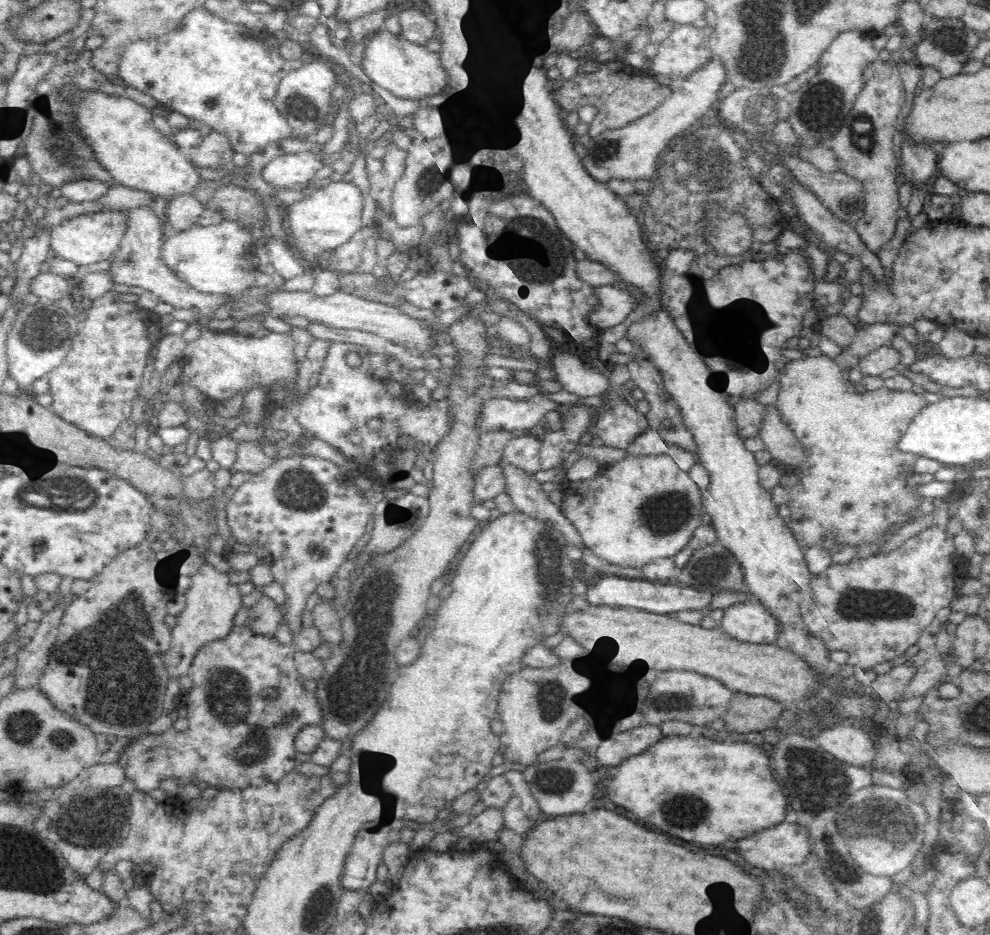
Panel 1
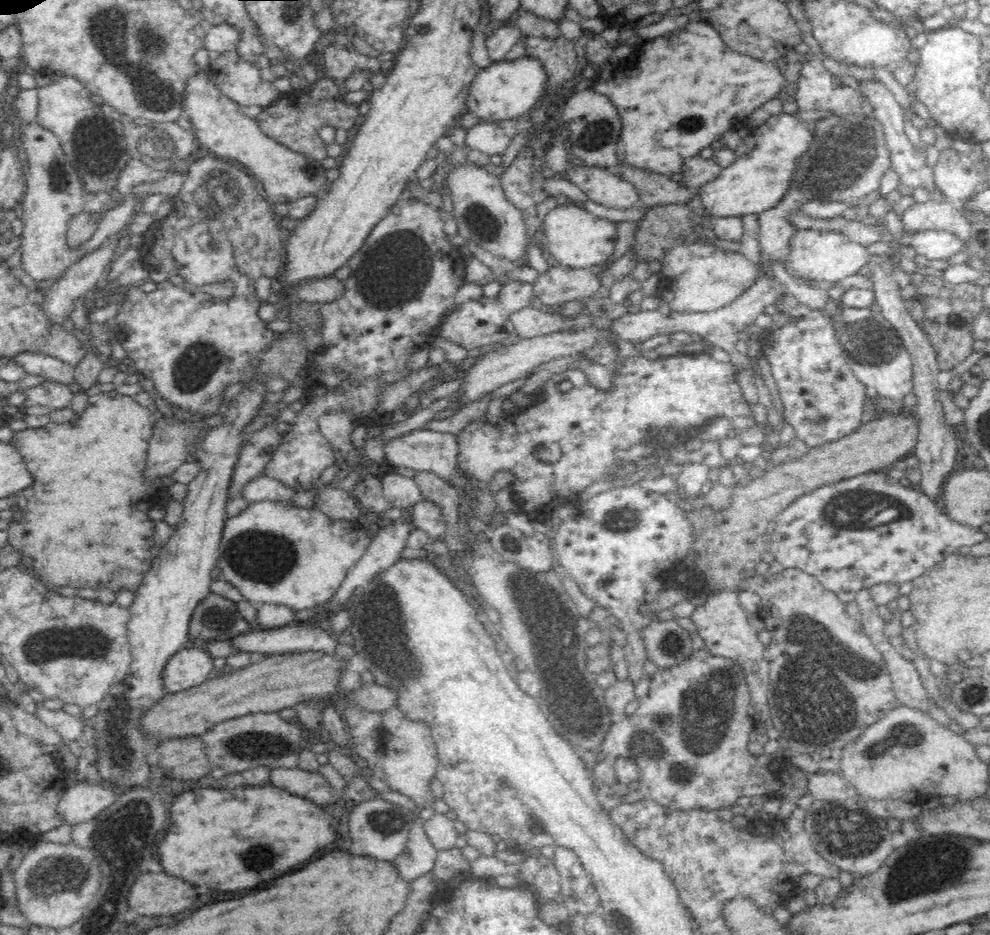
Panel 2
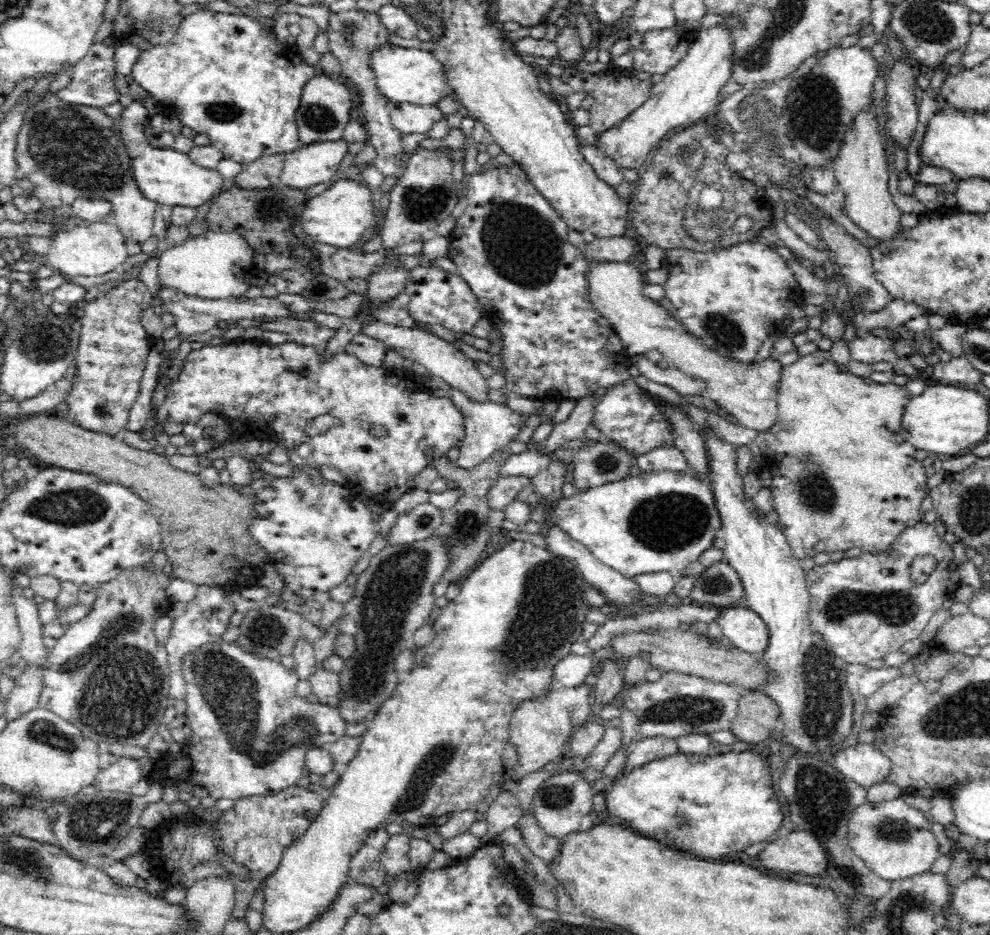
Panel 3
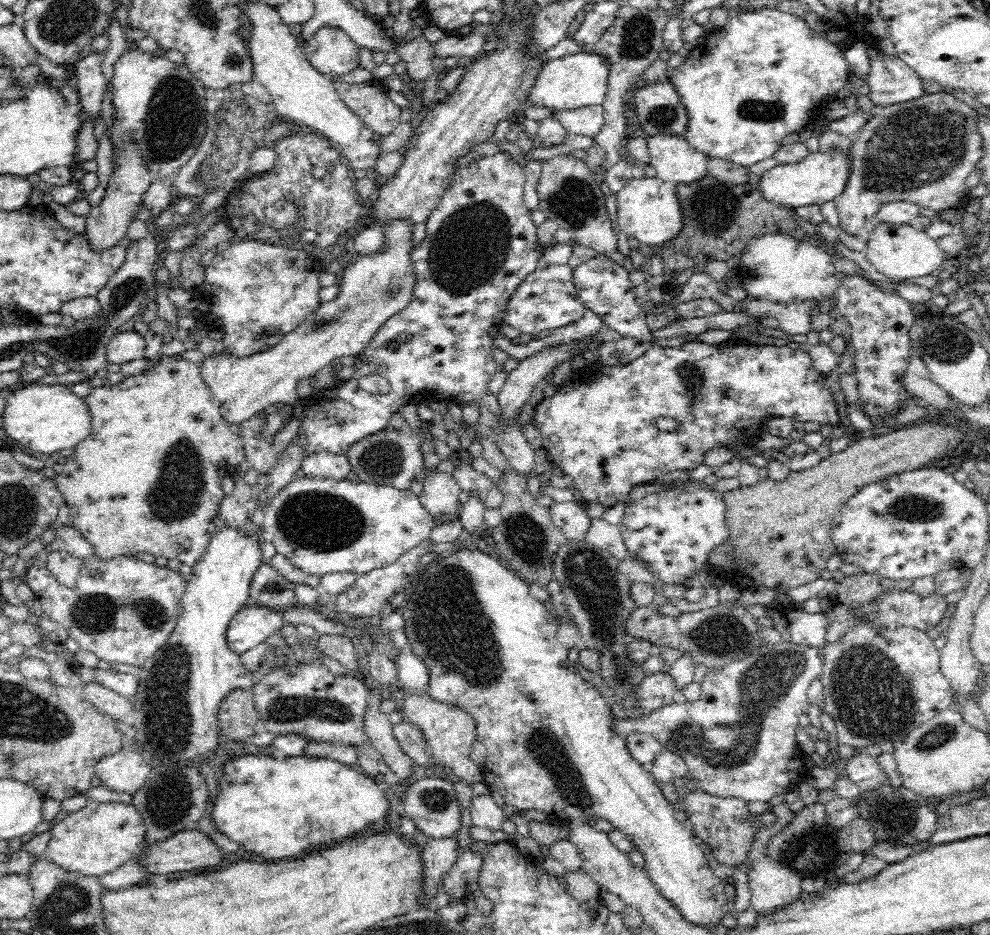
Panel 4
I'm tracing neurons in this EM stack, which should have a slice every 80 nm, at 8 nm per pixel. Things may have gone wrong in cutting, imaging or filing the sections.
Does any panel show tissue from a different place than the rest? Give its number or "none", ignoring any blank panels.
none

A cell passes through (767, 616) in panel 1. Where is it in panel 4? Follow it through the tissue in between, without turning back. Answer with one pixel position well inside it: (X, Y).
(253, 625)

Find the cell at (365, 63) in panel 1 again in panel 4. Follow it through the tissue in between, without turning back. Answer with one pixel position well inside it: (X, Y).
(565, 84)

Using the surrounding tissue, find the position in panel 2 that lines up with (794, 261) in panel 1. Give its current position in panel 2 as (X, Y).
(131, 293)

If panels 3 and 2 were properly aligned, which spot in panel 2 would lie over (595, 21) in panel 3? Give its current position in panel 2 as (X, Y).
(311, 52)

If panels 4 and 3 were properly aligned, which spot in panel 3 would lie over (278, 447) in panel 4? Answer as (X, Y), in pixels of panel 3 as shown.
(711, 447)

